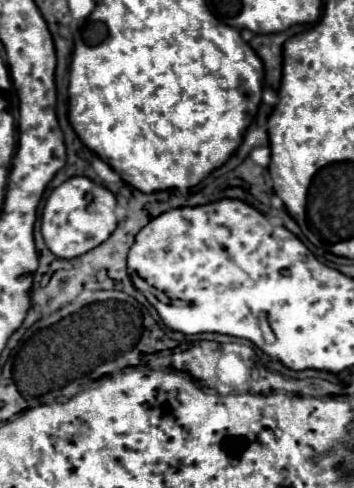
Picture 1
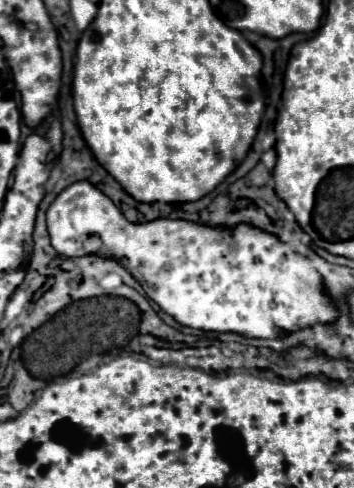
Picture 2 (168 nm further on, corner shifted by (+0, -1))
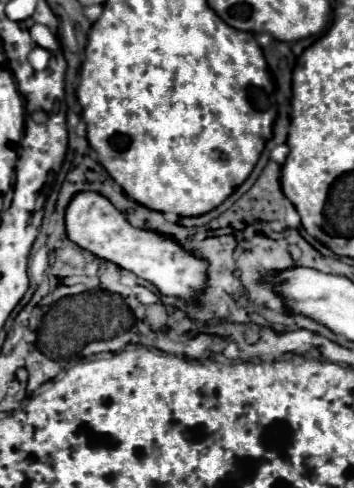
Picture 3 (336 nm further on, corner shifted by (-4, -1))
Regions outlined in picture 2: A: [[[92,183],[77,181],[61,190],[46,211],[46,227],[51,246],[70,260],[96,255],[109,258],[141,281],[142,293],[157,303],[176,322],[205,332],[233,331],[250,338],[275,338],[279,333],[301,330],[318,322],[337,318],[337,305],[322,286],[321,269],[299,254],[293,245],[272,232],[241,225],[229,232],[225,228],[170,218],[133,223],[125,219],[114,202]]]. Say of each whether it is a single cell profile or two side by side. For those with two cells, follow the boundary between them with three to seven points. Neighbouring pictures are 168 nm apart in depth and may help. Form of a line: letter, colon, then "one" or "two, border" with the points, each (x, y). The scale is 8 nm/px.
A: one

